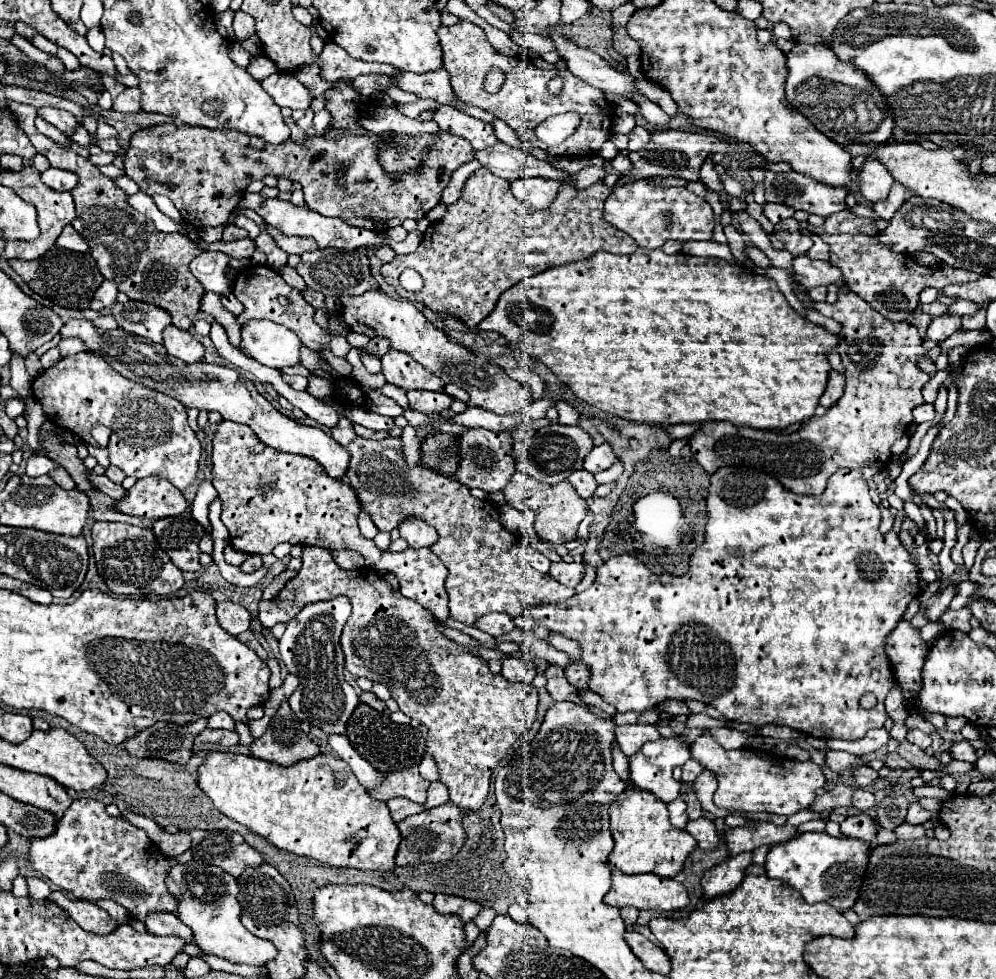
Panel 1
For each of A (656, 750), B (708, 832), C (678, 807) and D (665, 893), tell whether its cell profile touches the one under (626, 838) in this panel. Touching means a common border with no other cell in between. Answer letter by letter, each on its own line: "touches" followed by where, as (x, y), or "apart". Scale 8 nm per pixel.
A: touches (650, 792)
B: touches (692, 836)
C: touches (670, 822)
D: touches (643, 872)

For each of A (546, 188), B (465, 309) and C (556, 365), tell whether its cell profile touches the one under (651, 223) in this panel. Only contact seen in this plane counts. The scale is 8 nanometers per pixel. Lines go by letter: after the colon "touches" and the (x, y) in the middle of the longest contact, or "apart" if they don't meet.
A: apart
B: touches (613, 224)
C: touches (648, 249)

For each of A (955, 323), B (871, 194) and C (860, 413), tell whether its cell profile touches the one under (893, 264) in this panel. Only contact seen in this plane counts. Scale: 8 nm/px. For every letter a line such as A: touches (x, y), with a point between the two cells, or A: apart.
A: apart
B: apart
C: touches (873, 308)

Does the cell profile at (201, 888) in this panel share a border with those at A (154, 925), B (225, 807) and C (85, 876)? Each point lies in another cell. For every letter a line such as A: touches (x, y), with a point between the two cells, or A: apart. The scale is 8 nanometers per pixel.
A: touches (185, 924)
B: apart
C: touches (168, 885)

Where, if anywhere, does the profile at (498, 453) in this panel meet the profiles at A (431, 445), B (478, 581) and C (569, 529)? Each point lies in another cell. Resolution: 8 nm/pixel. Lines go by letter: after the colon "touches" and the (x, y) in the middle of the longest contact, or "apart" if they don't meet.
A: touches (458, 454)
B: touches (460, 482)
C: touches (509, 481)

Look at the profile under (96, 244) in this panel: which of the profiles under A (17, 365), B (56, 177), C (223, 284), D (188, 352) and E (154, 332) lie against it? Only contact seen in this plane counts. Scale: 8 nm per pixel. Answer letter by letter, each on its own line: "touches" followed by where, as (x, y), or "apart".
A: apart
B: touches (68, 171)
C: touches (193, 274)
D: touches (179, 327)
E: touches (155, 304)

